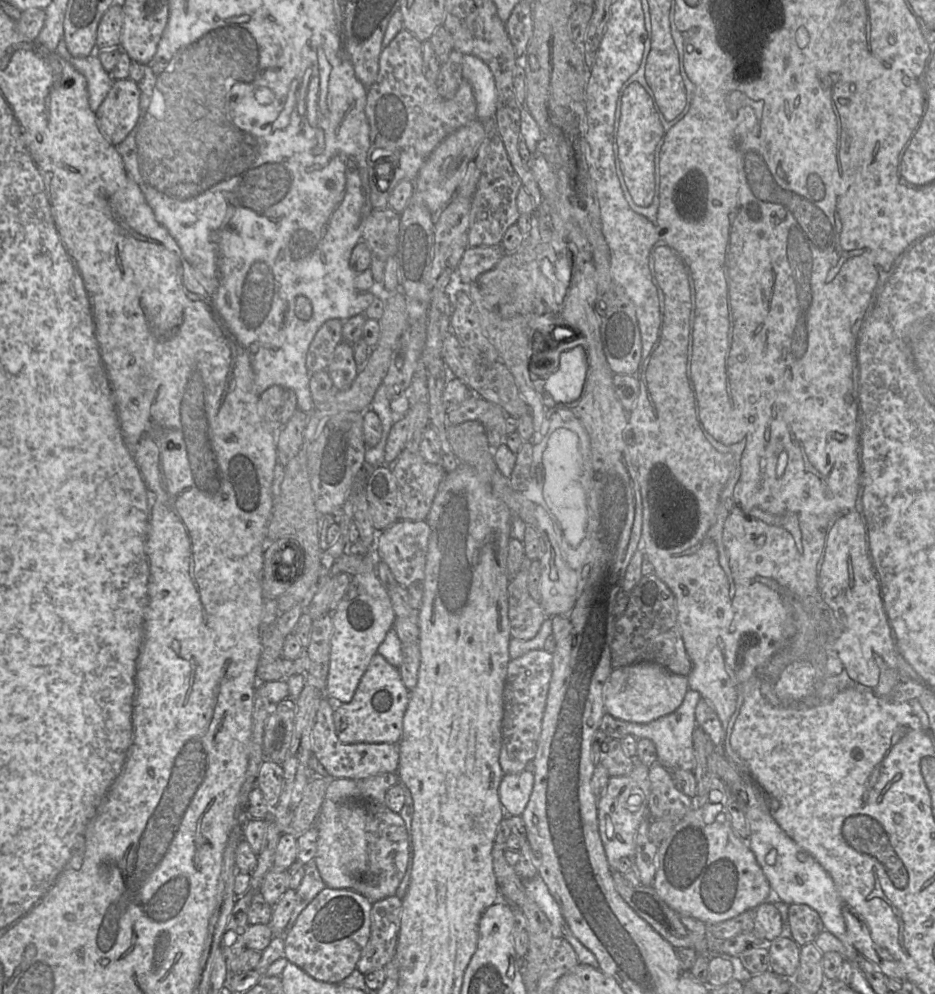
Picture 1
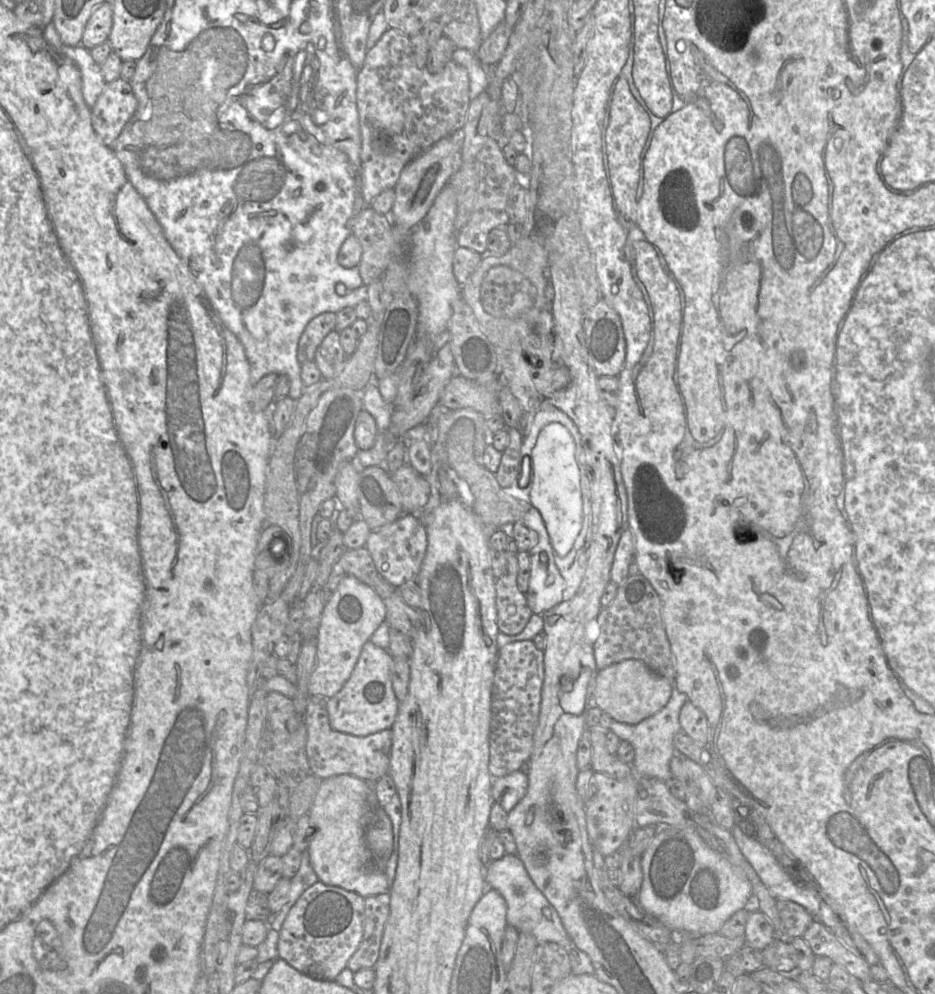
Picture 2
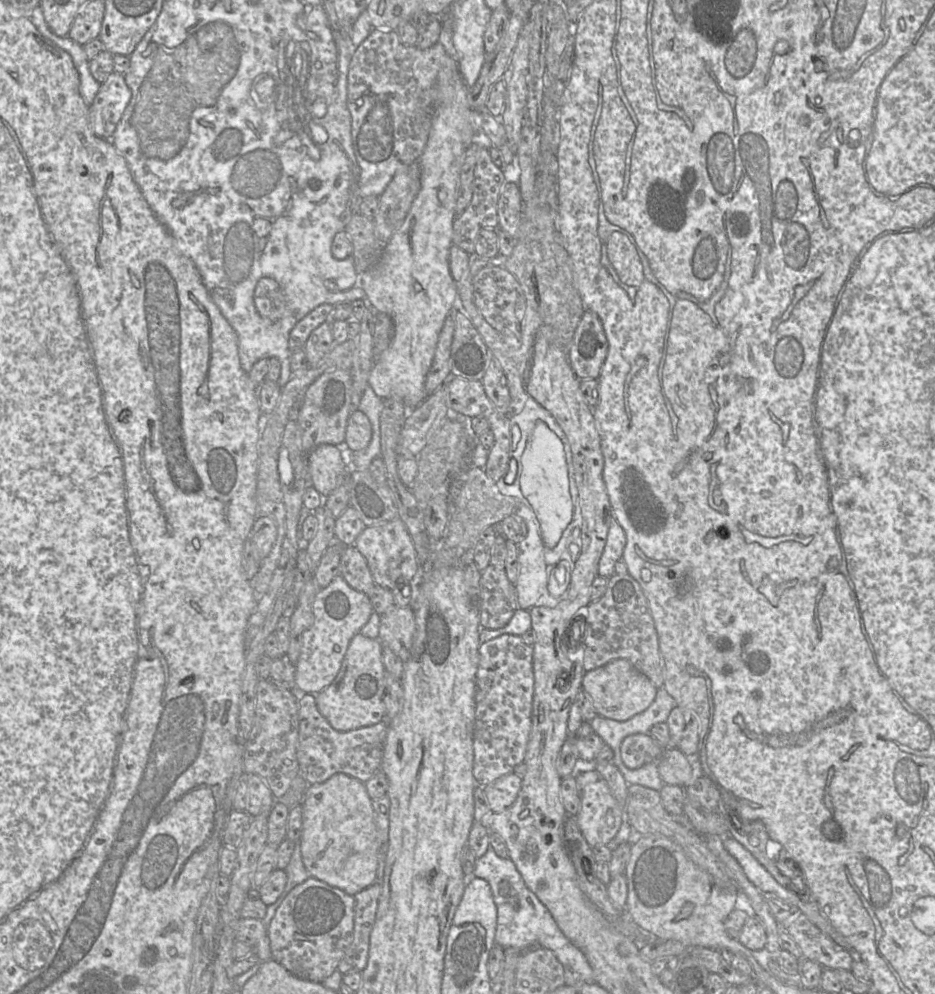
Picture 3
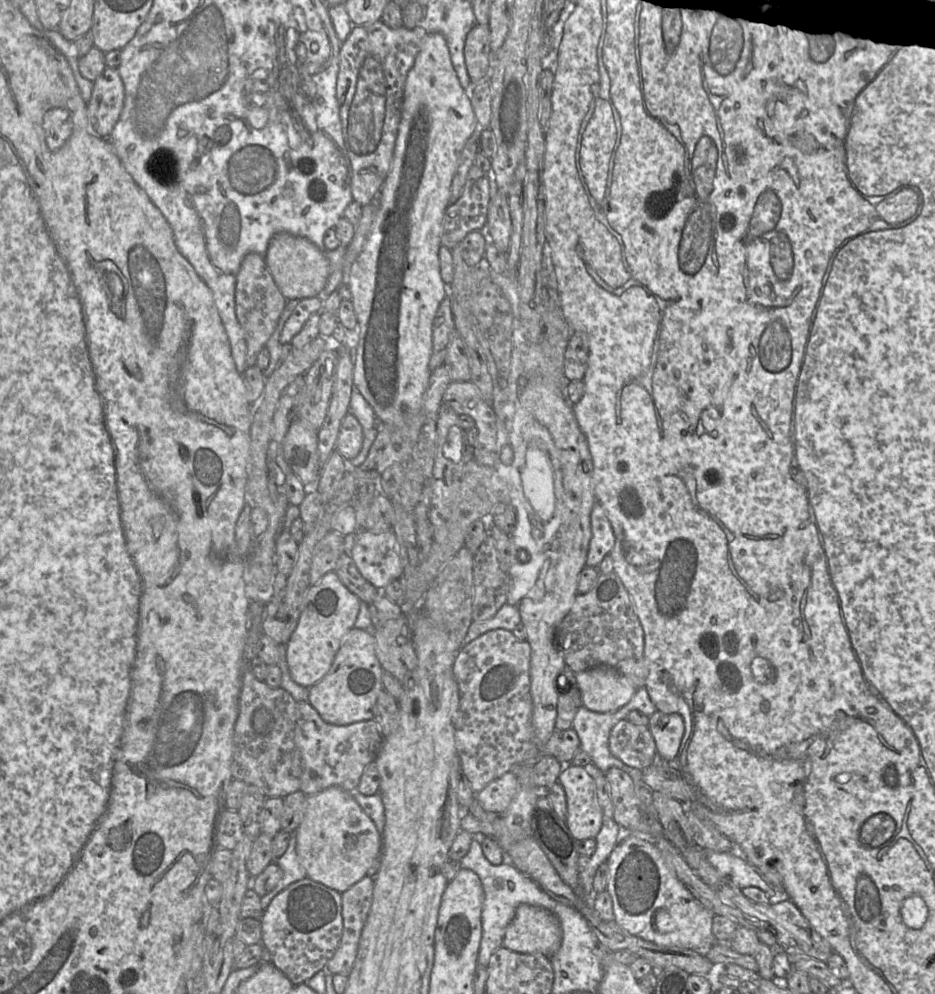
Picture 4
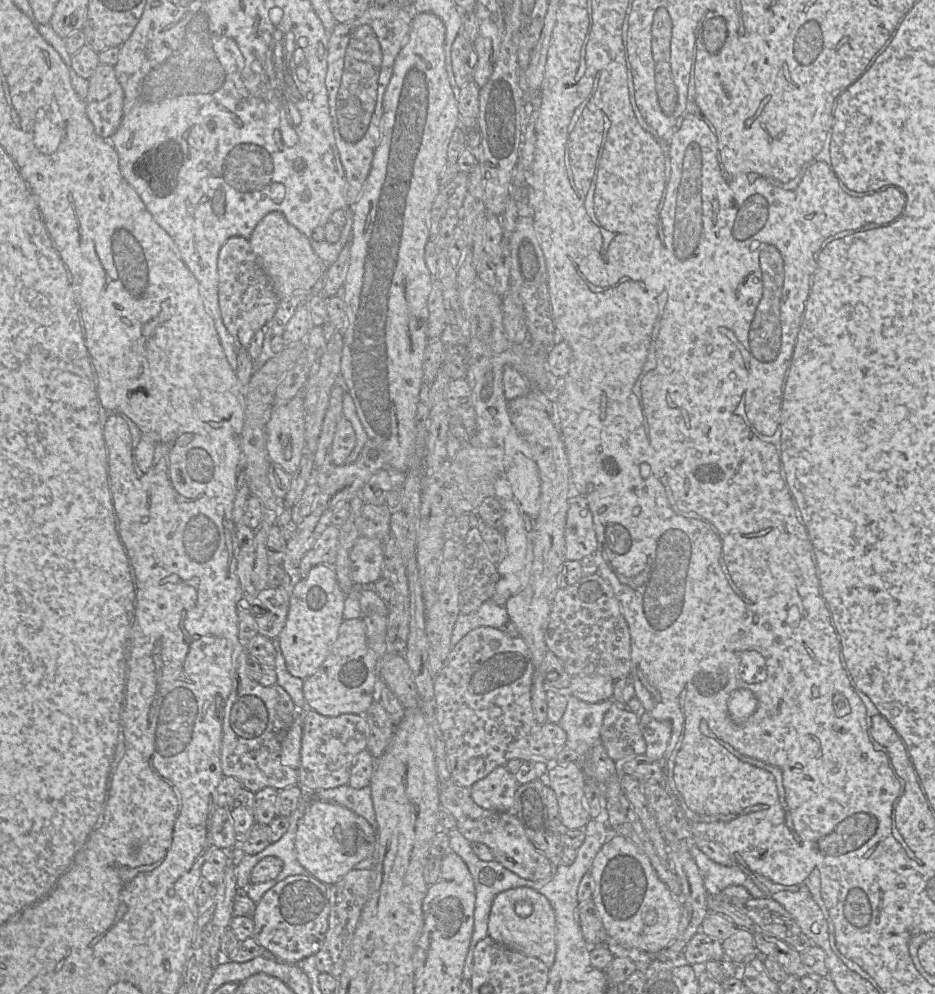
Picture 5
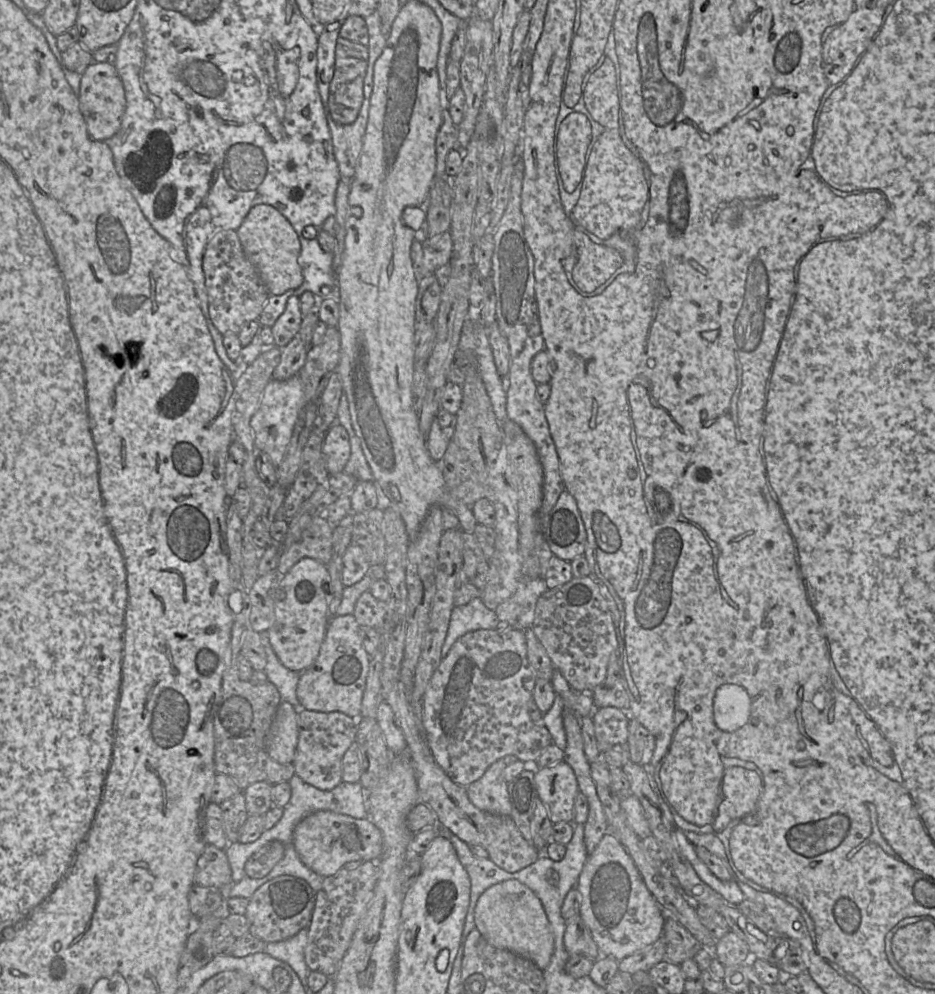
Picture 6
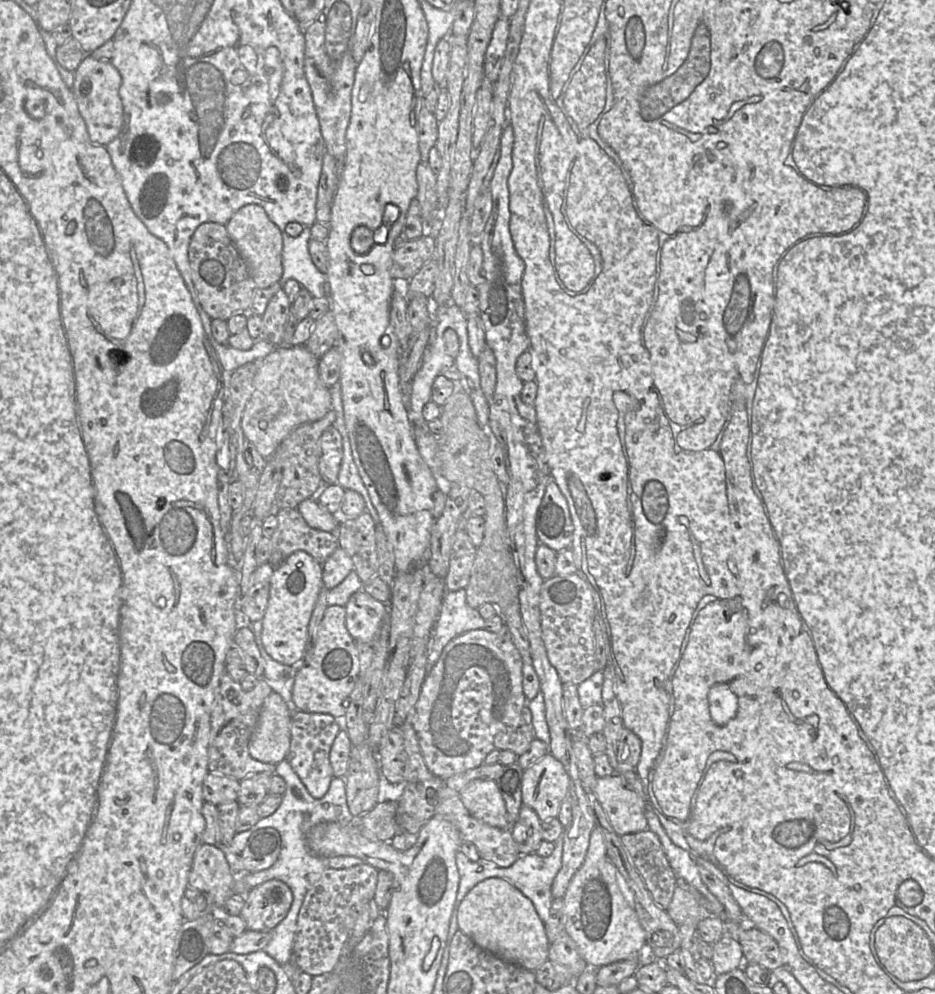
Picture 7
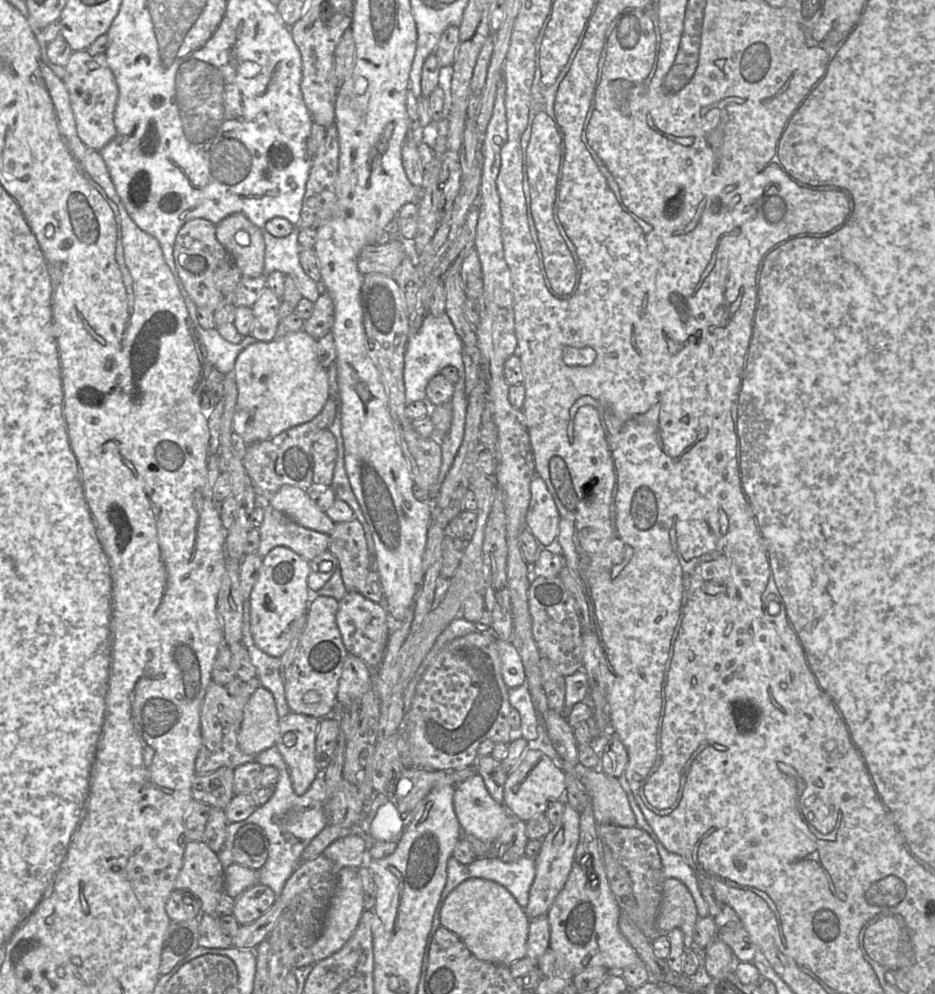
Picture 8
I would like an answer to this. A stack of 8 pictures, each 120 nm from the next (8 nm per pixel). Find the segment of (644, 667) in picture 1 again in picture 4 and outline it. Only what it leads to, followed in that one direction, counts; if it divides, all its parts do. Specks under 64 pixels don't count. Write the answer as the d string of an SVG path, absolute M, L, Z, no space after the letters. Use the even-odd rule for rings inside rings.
M599 665L576 674L583 706L606 713L625 706L635 694L635 687L615 668Z

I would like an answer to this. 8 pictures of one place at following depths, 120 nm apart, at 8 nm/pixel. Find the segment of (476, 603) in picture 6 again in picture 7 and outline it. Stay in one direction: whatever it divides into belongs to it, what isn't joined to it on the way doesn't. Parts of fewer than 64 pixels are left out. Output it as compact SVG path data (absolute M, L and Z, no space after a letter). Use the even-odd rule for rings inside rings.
M464 589L447 591L429 641L427 674L452 639L471 630L484 629L485 625L486 620L481 617L478 609L467 604Z

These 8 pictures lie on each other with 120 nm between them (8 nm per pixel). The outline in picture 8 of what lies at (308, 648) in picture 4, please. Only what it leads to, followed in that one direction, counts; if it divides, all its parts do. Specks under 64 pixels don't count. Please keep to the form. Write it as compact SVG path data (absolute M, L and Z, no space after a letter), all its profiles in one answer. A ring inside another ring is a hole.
M274 547L262 557L259 577L249 597L250 631L257 648L267 655L281 658L299 637L313 596L307 584L309 574L309 562L287 547Z

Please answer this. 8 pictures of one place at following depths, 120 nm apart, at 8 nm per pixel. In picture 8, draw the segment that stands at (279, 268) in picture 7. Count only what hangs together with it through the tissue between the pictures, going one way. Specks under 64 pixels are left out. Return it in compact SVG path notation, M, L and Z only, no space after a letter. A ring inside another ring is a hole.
M232 214L216 224L216 238L231 254L242 277L263 275L265 241L262 230L244 214Z

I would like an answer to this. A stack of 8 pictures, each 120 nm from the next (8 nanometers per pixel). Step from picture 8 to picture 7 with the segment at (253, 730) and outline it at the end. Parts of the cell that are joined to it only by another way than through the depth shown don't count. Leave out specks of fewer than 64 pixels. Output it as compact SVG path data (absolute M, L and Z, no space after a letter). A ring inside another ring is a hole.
M271 692L260 709L258 722L249 740L249 754L263 763L285 760L290 748L291 712L283 699Z

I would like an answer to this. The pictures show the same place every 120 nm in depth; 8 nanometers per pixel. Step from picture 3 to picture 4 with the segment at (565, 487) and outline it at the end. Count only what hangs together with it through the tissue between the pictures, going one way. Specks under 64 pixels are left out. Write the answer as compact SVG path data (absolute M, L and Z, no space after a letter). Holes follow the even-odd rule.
M535 446L527 450L521 483L524 496L536 514L544 523L550 521L556 509L554 470L544 450Z

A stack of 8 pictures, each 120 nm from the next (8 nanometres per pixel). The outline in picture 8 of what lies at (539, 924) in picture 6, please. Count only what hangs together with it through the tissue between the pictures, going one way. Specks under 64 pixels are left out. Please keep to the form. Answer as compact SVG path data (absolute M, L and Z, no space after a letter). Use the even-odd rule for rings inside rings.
M471 878L460 883L443 901L440 927L458 936L479 960L506 965L526 957L530 919L513 895L502 885L482 878Z

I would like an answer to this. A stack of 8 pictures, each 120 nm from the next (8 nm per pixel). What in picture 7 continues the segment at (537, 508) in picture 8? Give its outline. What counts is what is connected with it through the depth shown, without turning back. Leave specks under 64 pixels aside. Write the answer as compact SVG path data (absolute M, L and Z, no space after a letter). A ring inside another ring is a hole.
M551 481L537 514L536 533L539 542L556 552L567 550L572 545L573 532L567 500L558 485Z

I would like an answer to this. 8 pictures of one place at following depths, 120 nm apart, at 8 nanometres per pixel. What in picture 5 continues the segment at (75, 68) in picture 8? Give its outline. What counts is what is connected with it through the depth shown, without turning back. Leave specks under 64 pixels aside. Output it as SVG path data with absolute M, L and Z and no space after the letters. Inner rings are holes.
M100 63L88 83L88 119L100 137L111 139L120 126L124 106L124 92L114 66Z

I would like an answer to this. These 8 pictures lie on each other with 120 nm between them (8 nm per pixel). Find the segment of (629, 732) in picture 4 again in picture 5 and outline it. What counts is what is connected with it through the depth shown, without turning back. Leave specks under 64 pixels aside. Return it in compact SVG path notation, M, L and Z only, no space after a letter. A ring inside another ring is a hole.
M613 703L606 712L600 731L601 743L615 762L634 755L645 755L646 743L639 727L640 714Z

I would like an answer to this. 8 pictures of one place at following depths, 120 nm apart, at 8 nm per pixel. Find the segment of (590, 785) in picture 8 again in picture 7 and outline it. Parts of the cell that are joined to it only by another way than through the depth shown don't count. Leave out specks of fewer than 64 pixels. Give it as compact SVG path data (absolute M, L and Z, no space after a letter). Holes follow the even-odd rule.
M621 775L598 777L593 792L619 836L648 829L644 801Z

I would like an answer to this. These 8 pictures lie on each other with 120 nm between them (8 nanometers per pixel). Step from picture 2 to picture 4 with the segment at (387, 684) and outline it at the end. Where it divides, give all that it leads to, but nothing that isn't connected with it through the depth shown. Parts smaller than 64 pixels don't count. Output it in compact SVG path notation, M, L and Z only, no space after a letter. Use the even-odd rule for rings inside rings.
M353 627L344 636L329 672L309 688L308 701L325 722L333 725L373 720L378 697L384 690L383 672L374 633Z

